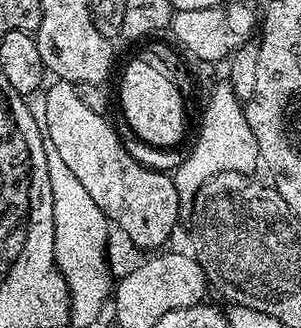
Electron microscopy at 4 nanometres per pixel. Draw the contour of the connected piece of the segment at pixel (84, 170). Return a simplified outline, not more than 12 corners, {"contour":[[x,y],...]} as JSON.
{"contour":[[76,83],[43,91],[46,137],[90,200],[156,252],[182,213]]}

